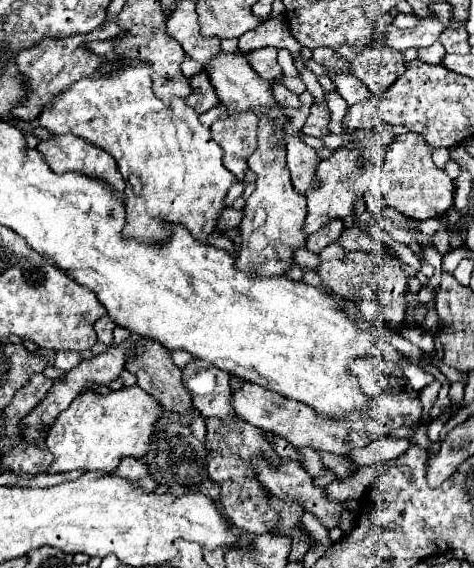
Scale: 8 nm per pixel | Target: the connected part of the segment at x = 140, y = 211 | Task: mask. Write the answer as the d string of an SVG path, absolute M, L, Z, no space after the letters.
M101 40L101 42L85 44L87 50L107 58L111 64L121 64L121 68L113 70L111 74L97 70L95 74L83 80L77 80L77 84L67 86L43 108L39 116L39 126L45 126L49 134L81 136L115 158L117 168L127 182L127 190L123 194L125 210L127 210L125 236L137 236L139 240L161 240L161 236L165 236L165 228L161 228L161 224L169 222L169 224L183 224L197 240L205 242L207 234L215 230L217 214L225 208L223 206L225 192L235 182L233 174L221 162L223 152L209 136L209 128L201 124L197 112L189 108L185 100L171 98L171 104L165 106L153 94L149 62L145 64L145 60L121 58L115 52L115 46L117 46L117 40Z

